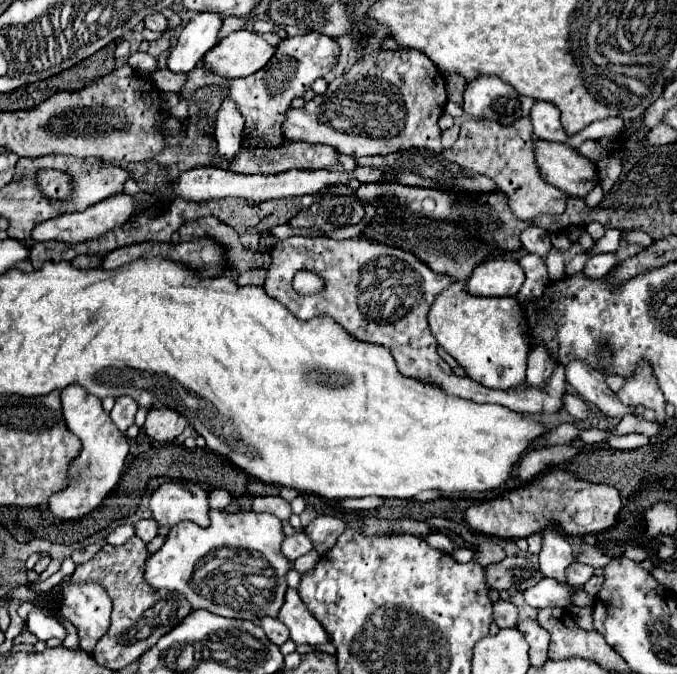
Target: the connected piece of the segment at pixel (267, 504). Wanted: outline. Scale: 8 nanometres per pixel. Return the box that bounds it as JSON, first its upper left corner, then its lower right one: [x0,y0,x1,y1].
[253,496,293,520]

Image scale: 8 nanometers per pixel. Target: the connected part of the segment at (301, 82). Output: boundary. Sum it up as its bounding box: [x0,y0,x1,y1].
[219,32,339,144]

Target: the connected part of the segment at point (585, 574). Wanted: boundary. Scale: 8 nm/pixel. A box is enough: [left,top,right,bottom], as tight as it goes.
[567,562,593,586]

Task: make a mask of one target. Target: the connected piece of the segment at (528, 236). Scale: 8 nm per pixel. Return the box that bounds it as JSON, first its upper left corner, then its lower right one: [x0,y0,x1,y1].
[521,226,551,258]

